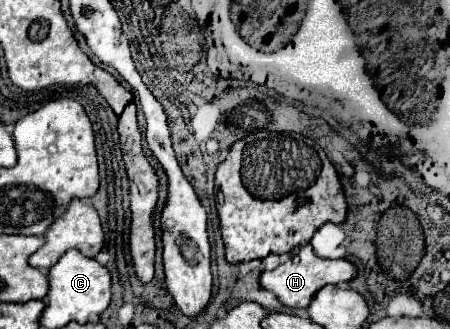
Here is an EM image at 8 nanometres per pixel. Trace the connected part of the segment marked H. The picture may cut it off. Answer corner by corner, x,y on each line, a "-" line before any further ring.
305,245
305,247
299,249
299,261
293,261
289,257
287,261
279,263
275,269
271,269
271,271
265,269
259,275
259,285
263,289
271,291
283,305
293,307
293,309
297,309
297,307
305,309
309,305
311,297
323,285
327,285
327,283
333,283
333,285
345,283
353,277
355,277
355,267
349,261
345,261
345,259
327,259
327,261
323,261
321,257
315,257
315,253
311,253
311,245

